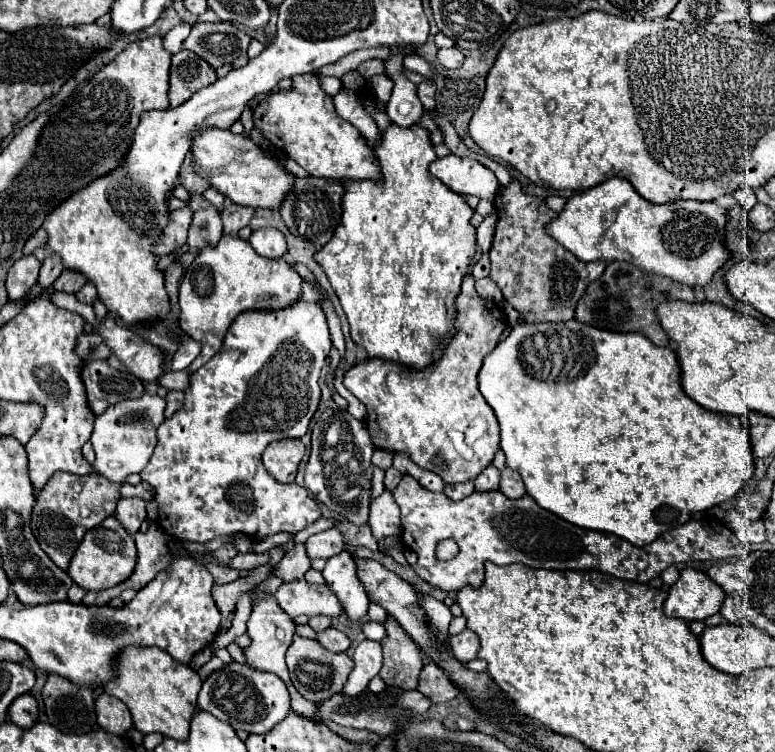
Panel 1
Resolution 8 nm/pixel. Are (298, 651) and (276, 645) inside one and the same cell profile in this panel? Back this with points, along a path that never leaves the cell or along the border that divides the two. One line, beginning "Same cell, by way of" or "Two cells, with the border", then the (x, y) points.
Two cells, with the border (295, 634), (285, 656), (289, 676), (294, 687), (296, 687), (296, 691), (302, 697), (308, 699), (308, 701), (316, 703)

